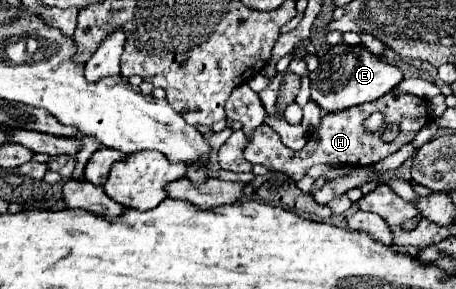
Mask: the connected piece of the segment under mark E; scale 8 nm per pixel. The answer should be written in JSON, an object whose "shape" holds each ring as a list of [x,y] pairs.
{"shape":[[[341,42],[329,48],[319,58],[319,66],[309,74],[309,78],[311,78],[311,100],[317,102],[325,112],[337,112],[355,104],[381,98],[403,80],[403,70],[399,66],[389,64],[385,56],[377,58],[365,46],[349,46]]]}

